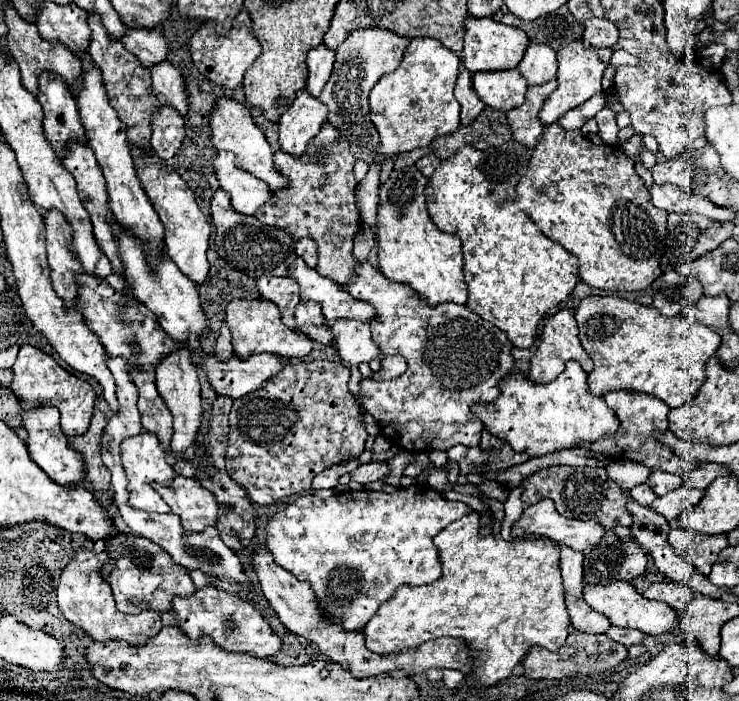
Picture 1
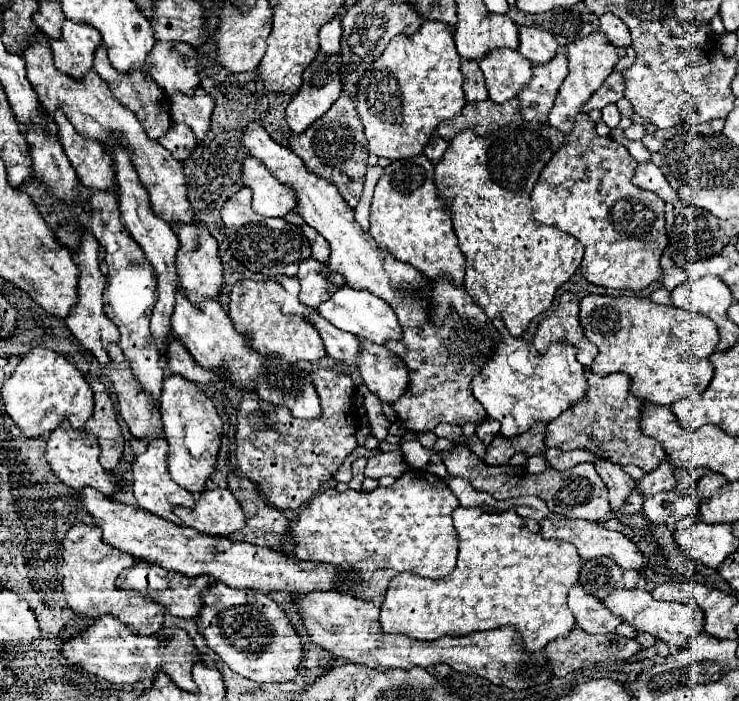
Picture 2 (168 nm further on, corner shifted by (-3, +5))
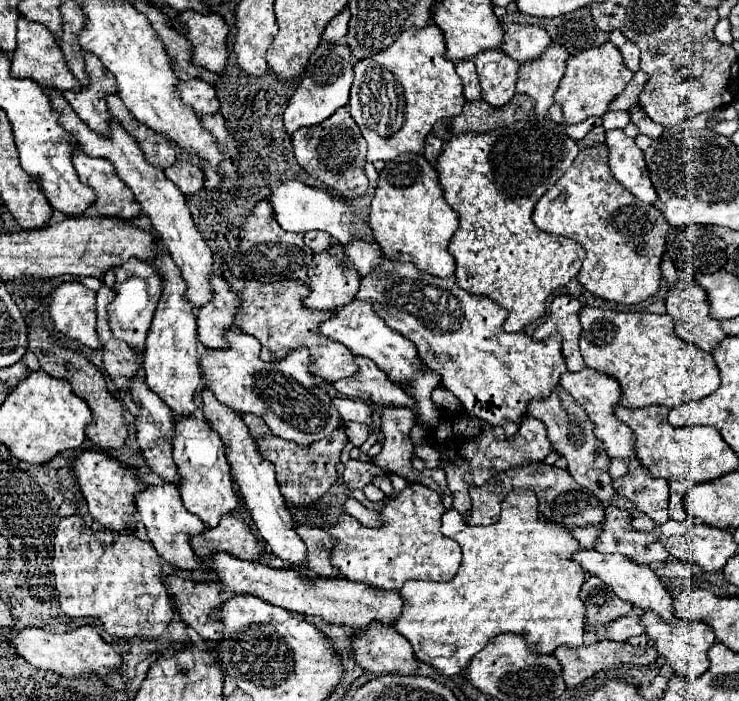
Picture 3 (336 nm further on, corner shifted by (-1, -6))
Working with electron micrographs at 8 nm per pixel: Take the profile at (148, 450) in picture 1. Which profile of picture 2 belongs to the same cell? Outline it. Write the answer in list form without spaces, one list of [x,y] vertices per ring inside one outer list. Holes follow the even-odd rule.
[[[157,438],[157,440],[151,440],[149,446],[147,446],[147,450],[133,460],[133,466],[131,466],[131,472],[133,472],[133,494],[137,498],[137,506],[139,508],[149,510],[151,514],[161,516],[165,520],[181,524],[181,520],[177,520],[177,516],[173,514],[171,506],[173,504],[193,506],[195,498],[193,498],[191,492],[187,492],[185,488],[181,488],[177,482],[171,480],[171,476],[167,472],[165,456],[167,456],[167,442],[165,442],[165,438]]]

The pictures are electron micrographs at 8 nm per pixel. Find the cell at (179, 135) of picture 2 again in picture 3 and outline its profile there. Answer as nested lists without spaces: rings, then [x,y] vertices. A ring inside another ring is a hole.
[[[177,161],[175,167],[165,171],[167,179],[171,179],[183,195],[193,195],[203,187],[203,171],[193,167],[189,161]]]

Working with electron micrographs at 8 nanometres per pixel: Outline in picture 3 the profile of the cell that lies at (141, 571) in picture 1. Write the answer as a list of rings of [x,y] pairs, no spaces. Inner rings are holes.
[[[193,581],[193,593],[175,595],[173,601],[181,613],[181,619],[189,627],[193,627],[205,641],[223,639],[223,627],[217,627],[217,609],[223,605],[223,601],[221,587],[215,581]]]

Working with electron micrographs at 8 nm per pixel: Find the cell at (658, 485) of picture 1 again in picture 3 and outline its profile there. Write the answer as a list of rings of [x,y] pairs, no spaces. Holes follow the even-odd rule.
[[[631,467],[631,471],[619,479],[613,479],[613,489],[619,495],[625,495],[635,503],[635,507],[647,513],[655,523],[665,523],[667,505],[669,505],[669,485],[665,479],[655,479],[647,475],[647,471],[639,467]]]

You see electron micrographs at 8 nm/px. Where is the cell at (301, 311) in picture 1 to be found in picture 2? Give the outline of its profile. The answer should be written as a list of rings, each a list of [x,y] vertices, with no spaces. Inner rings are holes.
[[[307,258],[301,262],[297,278],[301,282],[301,292],[299,292],[299,300],[309,306],[309,308],[317,308],[321,302],[325,302],[329,298],[329,270],[325,268],[325,264],[317,264],[317,260]]]

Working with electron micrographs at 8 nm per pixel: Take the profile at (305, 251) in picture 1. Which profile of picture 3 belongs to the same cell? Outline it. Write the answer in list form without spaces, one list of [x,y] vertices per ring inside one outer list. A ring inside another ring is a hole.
[[[307,231],[305,243],[313,249],[313,253],[319,253],[319,251],[325,251],[333,243],[333,237],[327,235],[325,231]]]

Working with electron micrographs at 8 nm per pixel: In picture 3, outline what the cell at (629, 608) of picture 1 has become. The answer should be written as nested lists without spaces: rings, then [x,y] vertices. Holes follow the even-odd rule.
[[[651,611],[643,613],[641,621],[645,625],[647,637],[655,641],[655,647],[669,661],[675,676],[694,681],[707,671],[707,667],[709,667],[707,651],[715,643],[715,635],[713,635],[713,629],[709,625],[699,623],[699,621],[685,621],[685,619],[677,619],[675,623],[667,623],[667,621],[663,621],[659,615],[655,615]]]

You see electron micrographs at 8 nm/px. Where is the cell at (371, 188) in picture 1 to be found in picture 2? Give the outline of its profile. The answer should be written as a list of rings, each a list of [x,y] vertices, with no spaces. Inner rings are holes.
[[[423,22],[423,26],[413,36],[395,36],[385,48],[379,60],[373,62],[373,68],[363,76],[359,84],[357,112],[365,126],[365,136],[369,142],[369,152],[379,158],[399,160],[417,156],[423,152],[423,146],[429,142],[429,136],[435,132],[441,120],[449,120],[461,114],[465,106],[465,96],[461,90],[461,56],[455,50],[453,28],[441,22]]]

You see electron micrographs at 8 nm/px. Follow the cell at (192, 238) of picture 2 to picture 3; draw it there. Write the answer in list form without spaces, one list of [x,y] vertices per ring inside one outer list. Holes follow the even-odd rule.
[[[217,275],[211,277],[211,285],[215,287],[215,299],[197,311],[197,339],[207,349],[225,349],[225,333],[233,327],[239,297],[231,293],[231,285]]]

